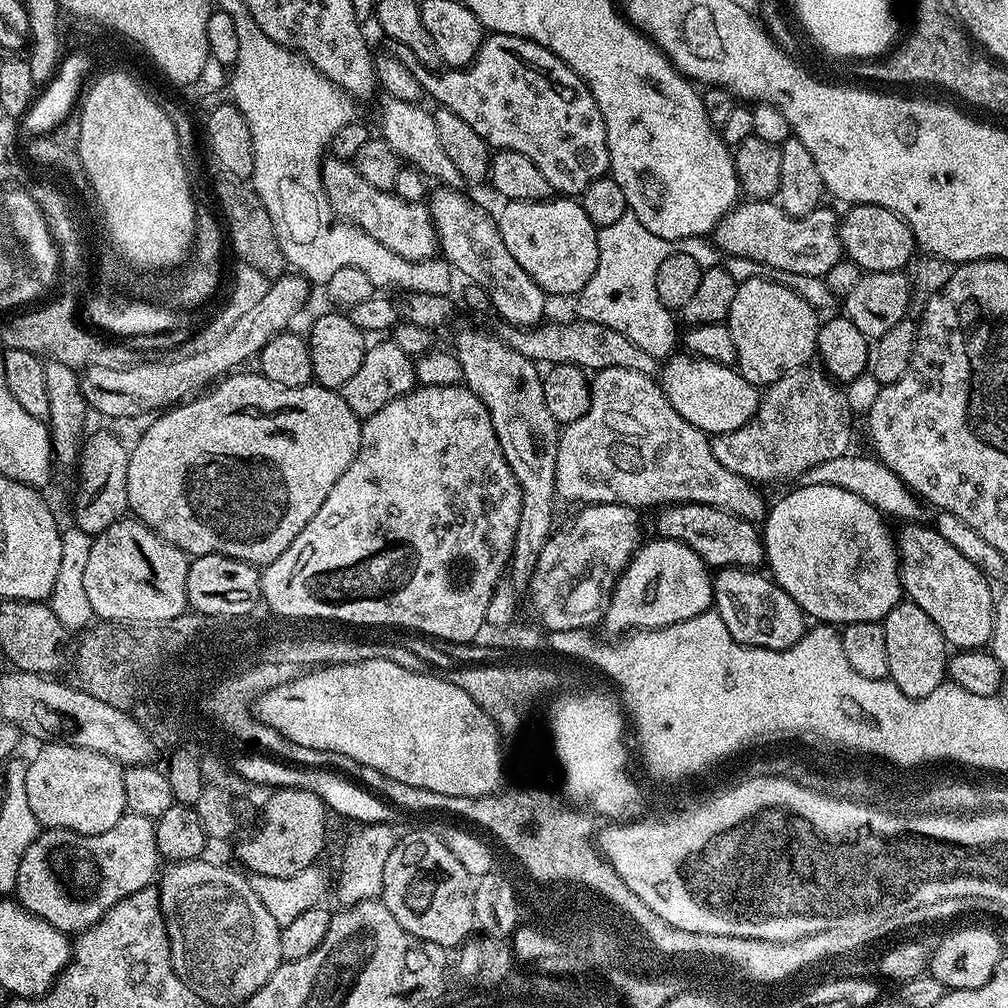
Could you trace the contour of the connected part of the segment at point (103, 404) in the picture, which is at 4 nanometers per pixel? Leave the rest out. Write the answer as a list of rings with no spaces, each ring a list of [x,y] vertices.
[[[285,274],[275,277],[269,283],[265,296],[250,310],[246,310],[246,314],[242,314],[242,318],[238,318],[238,322],[234,322],[234,326],[230,326],[230,330],[209,348],[196,348],[189,356],[180,356],[177,360],[148,360],[145,364],[129,363],[127,366],[91,365],[82,376],[84,396],[89,409],[93,413],[101,412],[104,416],[140,416],[143,412],[152,411],[155,413],[181,403],[211,382],[247,365],[244,363],[251,356],[252,359],[259,357],[270,338],[280,332],[289,331],[288,320],[294,319],[304,308],[304,303],[308,300],[309,281],[300,274],[292,275],[294,276]]]

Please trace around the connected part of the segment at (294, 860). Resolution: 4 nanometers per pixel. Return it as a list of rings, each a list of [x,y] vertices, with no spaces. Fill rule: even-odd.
[[[282,788],[273,791],[271,795],[273,796],[264,804],[264,821],[261,822],[260,829],[253,834],[252,840],[236,848],[237,858],[245,859],[243,867],[253,868],[253,873],[256,874],[283,876],[286,868],[280,864],[303,866],[317,863],[321,859],[320,851],[328,840],[330,812],[324,799],[316,792],[298,788]]]

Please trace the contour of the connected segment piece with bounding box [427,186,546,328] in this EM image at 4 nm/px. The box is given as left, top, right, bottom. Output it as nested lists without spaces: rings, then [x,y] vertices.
[[[447,186],[437,188],[440,189],[433,194],[432,200],[430,196],[427,206],[436,227],[436,238],[443,259],[447,260],[457,273],[465,272],[469,281],[482,286],[486,290],[486,294],[490,294],[492,308],[505,320],[503,322],[505,325],[530,328],[541,323],[545,319],[544,299],[546,299],[546,293],[543,288],[538,286],[538,282],[534,282],[530,278],[530,274],[526,274],[526,270],[522,270],[522,266],[518,266],[518,262],[514,262],[514,254],[510,254],[510,250],[506,250],[506,242],[502,242],[500,225],[494,219],[493,213],[491,216],[486,209],[479,208],[470,197],[463,196],[463,191]]]

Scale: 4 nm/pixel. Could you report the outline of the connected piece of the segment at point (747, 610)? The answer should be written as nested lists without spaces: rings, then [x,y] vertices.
[[[734,567],[719,569],[712,582],[712,594],[715,612],[722,622],[726,622],[726,630],[730,630],[732,637],[740,644],[749,644],[752,648],[786,650],[804,637],[806,617],[803,610],[771,575],[763,571]]]

